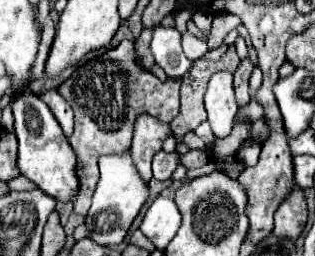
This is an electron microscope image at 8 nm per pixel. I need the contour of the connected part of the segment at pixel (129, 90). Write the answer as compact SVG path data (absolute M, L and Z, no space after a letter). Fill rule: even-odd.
M123 40L117 48L83 62L57 88L75 112L75 132L71 134L69 144L77 154L77 178L81 184L75 200L77 214L85 216L91 206L91 196L99 178L97 158L101 154L125 152L131 146L133 122L141 112L149 112L163 122L171 122L179 114L179 88L181 78L167 78L161 82L151 72L139 68L135 64L135 48L131 40Z

